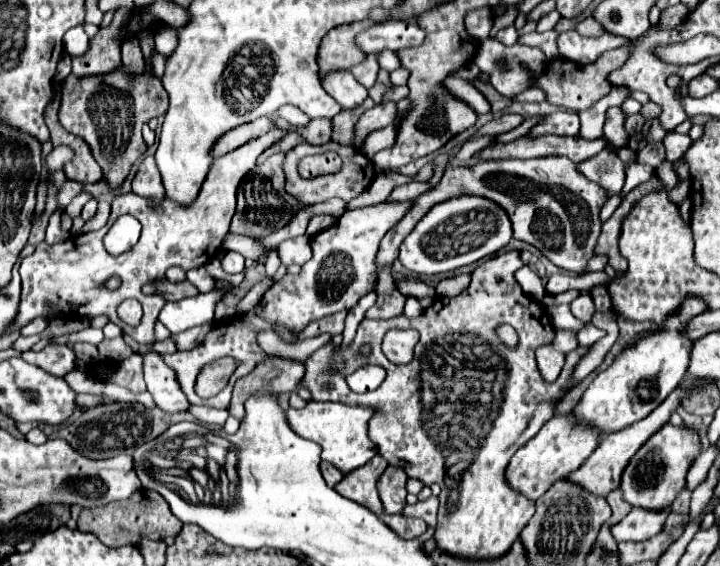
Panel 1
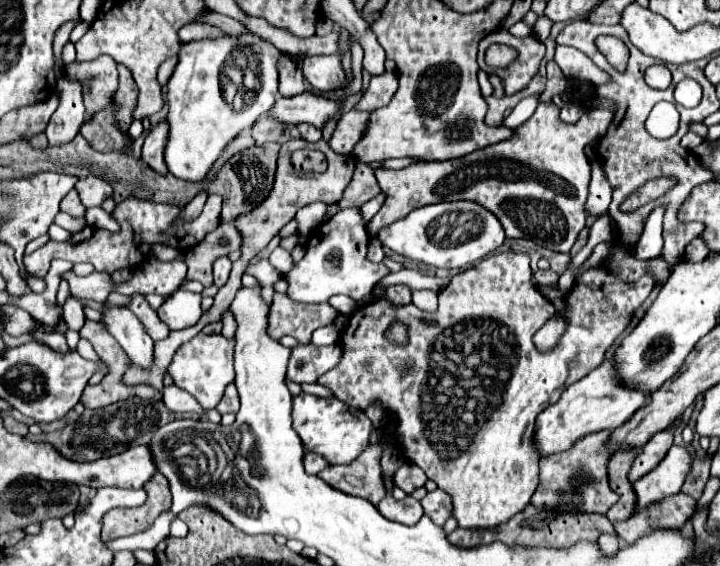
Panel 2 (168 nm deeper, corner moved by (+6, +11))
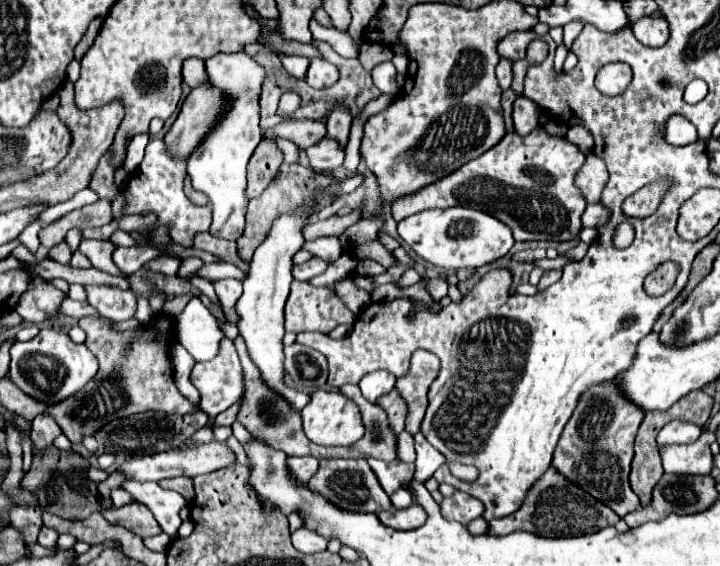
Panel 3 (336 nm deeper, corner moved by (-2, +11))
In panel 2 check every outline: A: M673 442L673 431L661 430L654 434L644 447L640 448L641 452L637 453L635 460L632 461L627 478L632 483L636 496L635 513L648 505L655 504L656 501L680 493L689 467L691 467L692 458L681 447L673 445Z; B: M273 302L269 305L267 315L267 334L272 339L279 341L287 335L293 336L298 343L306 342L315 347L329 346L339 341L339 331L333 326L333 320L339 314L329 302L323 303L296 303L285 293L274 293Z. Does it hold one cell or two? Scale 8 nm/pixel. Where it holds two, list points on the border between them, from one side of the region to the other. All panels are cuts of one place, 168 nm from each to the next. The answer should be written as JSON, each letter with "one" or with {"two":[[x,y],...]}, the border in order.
{"A":{"two":[[673,445],[650,471],[632,483]]},"B":{"two":[[332,324],[329,323],[318,327],[310,335],[309,342]]}}

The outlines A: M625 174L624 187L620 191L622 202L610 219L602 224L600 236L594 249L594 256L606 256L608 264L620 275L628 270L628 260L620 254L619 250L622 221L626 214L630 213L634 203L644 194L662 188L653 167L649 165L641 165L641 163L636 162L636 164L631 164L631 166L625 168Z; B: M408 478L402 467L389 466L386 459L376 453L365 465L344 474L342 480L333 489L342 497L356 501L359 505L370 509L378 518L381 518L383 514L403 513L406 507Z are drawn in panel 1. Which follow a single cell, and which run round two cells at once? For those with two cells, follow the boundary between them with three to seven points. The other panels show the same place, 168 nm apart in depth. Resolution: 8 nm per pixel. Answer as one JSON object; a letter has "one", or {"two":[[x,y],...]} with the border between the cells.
{"A":{"two":[[654,173],[647,180],[633,188],[622,200]]},"B":{"two":[[388,465],[376,481],[378,496],[385,513]]}}

